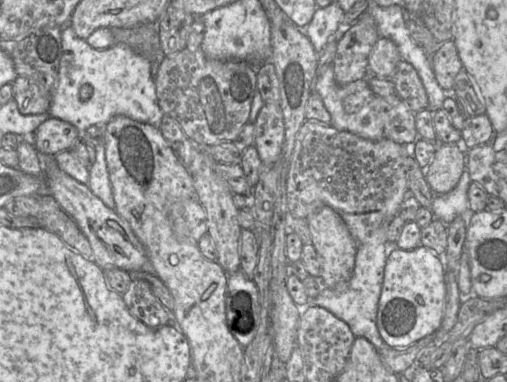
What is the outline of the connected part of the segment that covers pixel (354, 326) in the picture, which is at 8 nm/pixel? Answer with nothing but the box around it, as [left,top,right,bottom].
[309,225,393,351]

